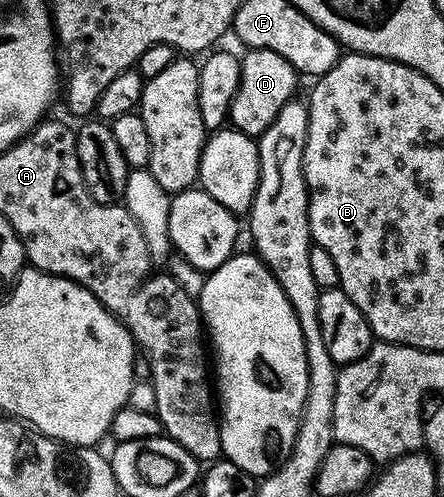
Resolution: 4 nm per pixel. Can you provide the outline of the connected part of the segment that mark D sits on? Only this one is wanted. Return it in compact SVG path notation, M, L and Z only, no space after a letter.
M250 48L241 56L241 77L239 90L235 90L235 98L231 102L228 123L237 131L254 138L262 134L276 120L276 115L283 106L294 99L298 94L297 80L299 74L283 58L283 54L275 54L275 50L266 48Z

